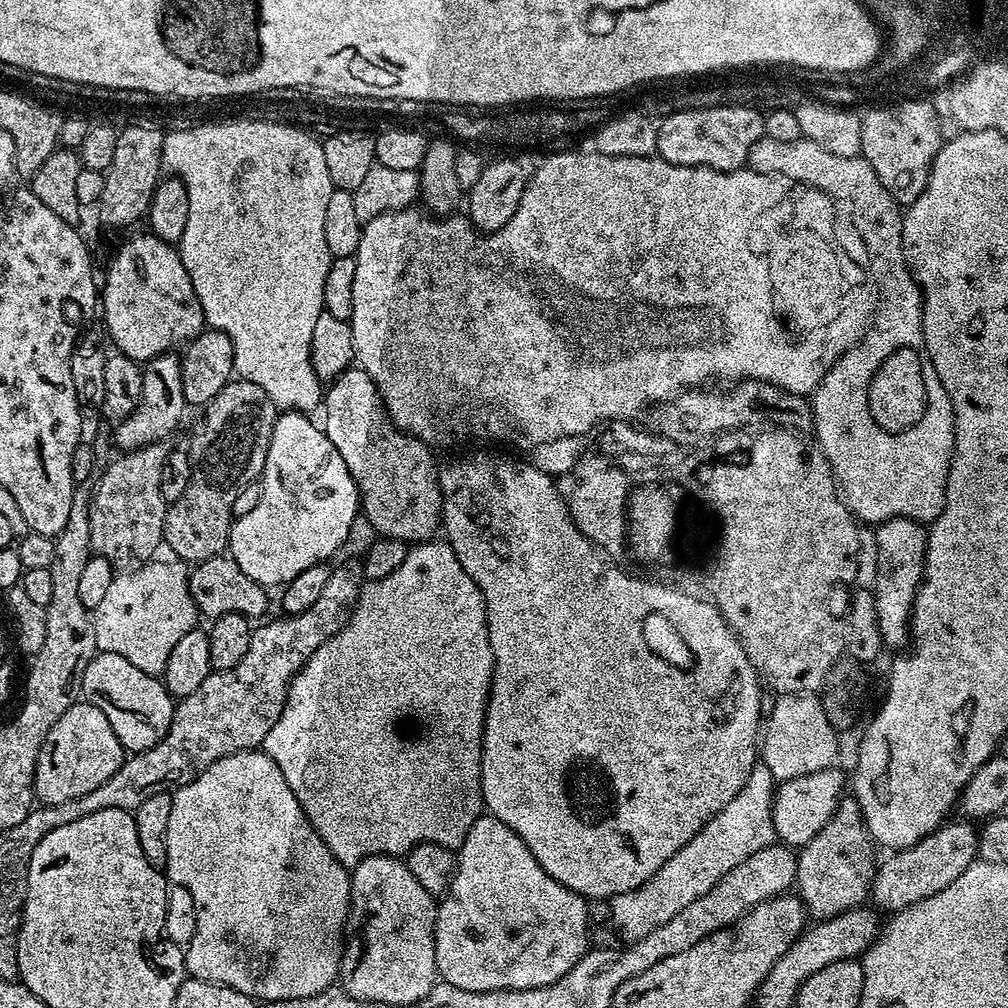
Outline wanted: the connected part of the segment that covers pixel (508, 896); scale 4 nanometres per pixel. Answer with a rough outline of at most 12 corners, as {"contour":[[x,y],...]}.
{"contour":[[481,814],[436,905],[439,979],[558,982],[589,901]]}

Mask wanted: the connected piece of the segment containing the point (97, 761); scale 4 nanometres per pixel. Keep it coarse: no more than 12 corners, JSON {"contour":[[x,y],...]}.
{"contour":[[74,703],[46,734],[37,801],[82,798],[125,759],[93,704]]}

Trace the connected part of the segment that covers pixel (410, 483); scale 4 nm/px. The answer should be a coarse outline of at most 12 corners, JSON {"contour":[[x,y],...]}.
{"contour":[[364,368],[322,396],[324,433],[380,536],[427,542],[433,449],[396,427]]}

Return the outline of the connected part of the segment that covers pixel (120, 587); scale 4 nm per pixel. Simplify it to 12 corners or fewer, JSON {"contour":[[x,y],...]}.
{"contour":[[183,563],[113,575],[99,651],[163,677],[198,613]]}

